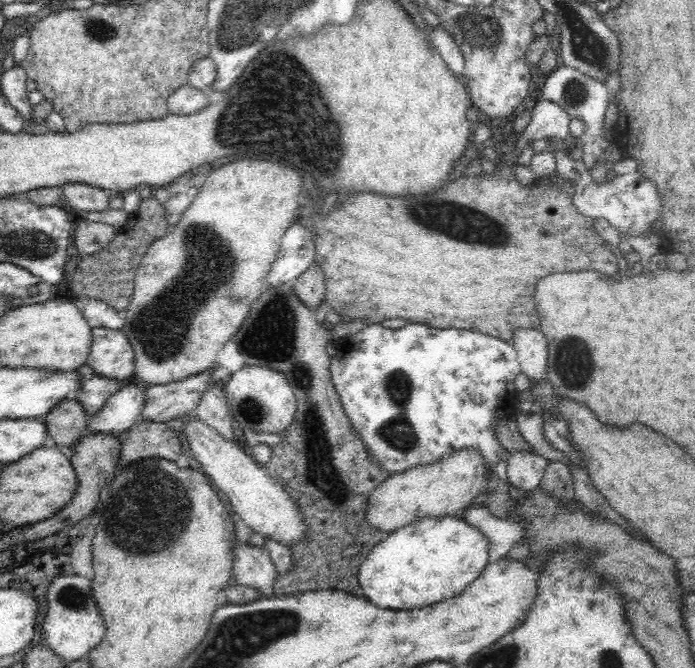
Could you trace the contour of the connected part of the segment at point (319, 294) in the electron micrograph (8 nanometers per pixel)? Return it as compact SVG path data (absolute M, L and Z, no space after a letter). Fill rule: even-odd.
M312 265L293 283L294 293L300 303L316 311L325 302L324 271Z

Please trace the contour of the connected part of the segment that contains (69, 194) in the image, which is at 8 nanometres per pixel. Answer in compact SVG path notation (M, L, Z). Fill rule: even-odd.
M68 182L62 187L68 204L80 214L87 212L106 212L110 206L111 192L96 189L95 186L82 182Z

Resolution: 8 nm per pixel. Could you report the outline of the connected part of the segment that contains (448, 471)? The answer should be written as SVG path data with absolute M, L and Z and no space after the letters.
M464 447L432 464L415 466L390 475L368 500L366 518L370 527L392 532L424 517L459 516L488 483L488 463L478 449Z

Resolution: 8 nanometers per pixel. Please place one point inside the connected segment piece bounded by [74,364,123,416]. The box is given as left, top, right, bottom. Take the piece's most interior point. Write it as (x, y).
(95, 390)

